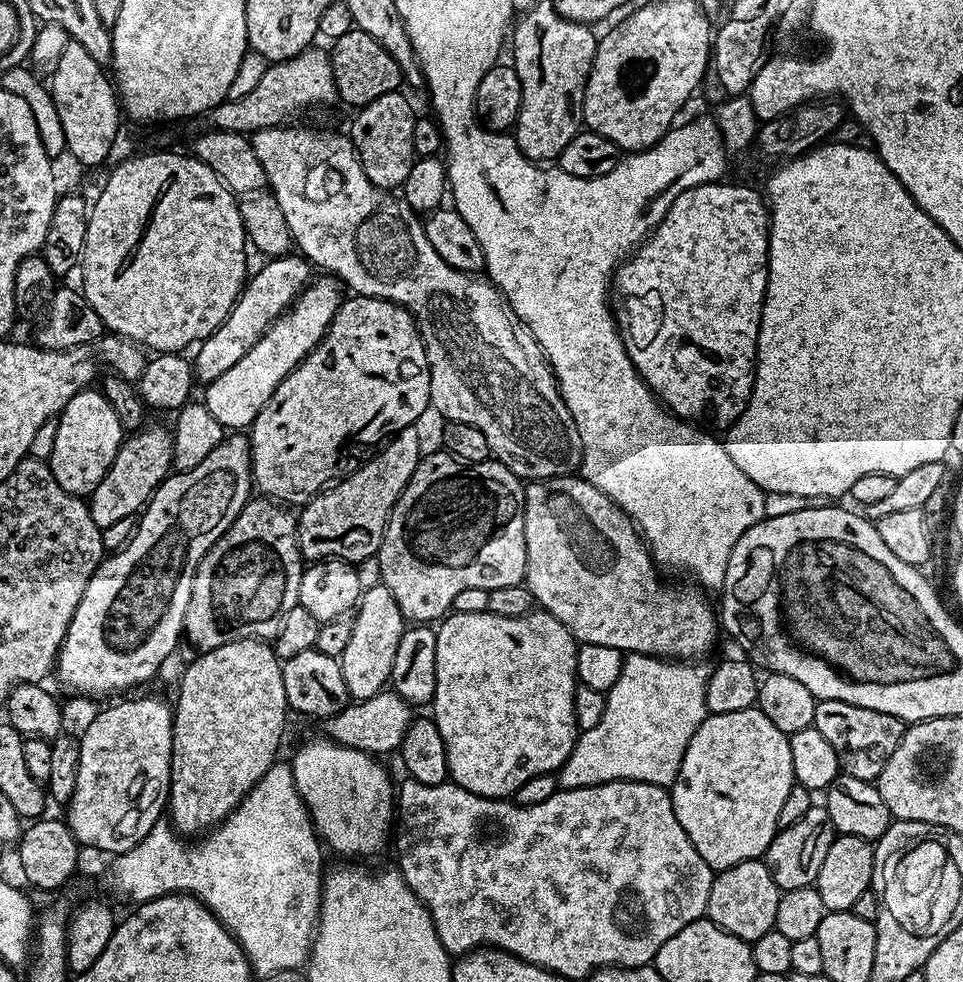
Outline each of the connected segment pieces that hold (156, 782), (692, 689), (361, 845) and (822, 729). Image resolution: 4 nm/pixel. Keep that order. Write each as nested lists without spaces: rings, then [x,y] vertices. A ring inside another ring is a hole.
[[[140,696],[137,700],[124,700],[121,704],[116,704],[113,708],[104,708],[88,725],[84,728],[84,736],[79,737],[80,741],[80,761],[78,762],[78,782],[74,794],[69,798],[66,805],[66,823],[68,829],[75,834],[77,841],[81,845],[89,844],[92,848],[101,848],[104,852],[119,854],[138,846],[146,834],[150,834],[150,826],[165,815],[168,802],[168,785],[172,782],[172,717],[174,708],[171,703],[159,700],[156,696]]]
[[[637,652],[625,655],[622,674],[606,694],[604,713],[594,730],[580,732],[570,758],[560,767],[561,789],[585,788],[611,780],[643,780],[646,784],[670,786],[678,778],[686,746],[694,738],[694,730],[702,726],[707,708],[709,669],[700,662],[681,662],[659,656],[643,656]]]
[[[323,734],[306,741],[290,757],[298,794],[316,827],[316,835],[340,856],[376,856],[387,844],[389,847],[390,833],[394,828],[394,784],[392,788],[387,770],[376,760],[379,759],[373,753],[337,744]]]
[[[821,700],[816,706],[814,726],[822,738],[834,746],[834,754],[838,754],[843,775],[876,782],[879,781],[886,762],[890,762],[890,754],[898,750],[898,742],[904,736],[906,724],[897,716],[854,706],[850,702]]]

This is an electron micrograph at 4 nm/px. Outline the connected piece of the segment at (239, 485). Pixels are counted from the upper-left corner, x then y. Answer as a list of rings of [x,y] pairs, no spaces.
[[[228,434],[222,443],[214,446],[214,450],[207,454],[206,458],[188,471],[177,471],[169,474],[156,488],[156,493],[151,500],[144,505],[135,521],[136,533],[128,540],[128,545],[121,552],[109,555],[100,561],[96,573],[90,578],[86,586],[86,594],[82,594],[82,602],[78,604],[78,610],[74,610],[74,618],[68,627],[66,638],[60,647],[60,653],[56,656],[54,669],[55,679],[60,679],[72,692],[80,696],[112,696],[115,692],[124,692],[135,684],[142,684],[150,679],[160,667],[168,660],[168,655],[176,648],[176,643],[181,643],[184,630],[184,619],[186,618],[186,606],[190,606],[190,586],[194,586],[194,574],[202,562],[202,558],[210,549],[216,545],[224,536],[224,532],[238,518],[238,514],[248,505],[250,497],[254,492],[254,481],[252,478],[252,446],[249,437],[244,434]]]

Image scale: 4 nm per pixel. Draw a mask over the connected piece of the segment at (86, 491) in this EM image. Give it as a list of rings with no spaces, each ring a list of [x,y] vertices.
[[[85,390],[74,394],[70,402],[66,402],[63,412],[57,419],[57,437],[54,438],[53,454],[50,467],[58,486],[70,494],[87,498],[106,478],[106,470],[114,462],[126,429],[120,424],[114,407],[106,400],[100,390]]]

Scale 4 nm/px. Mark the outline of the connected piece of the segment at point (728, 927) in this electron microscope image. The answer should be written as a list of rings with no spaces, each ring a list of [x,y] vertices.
[[[763,859],[738,862],[724,872],[715,873],[710,886],[706,916],[722,930],[751,942],[775,929],[781,895],[780,888]]]

